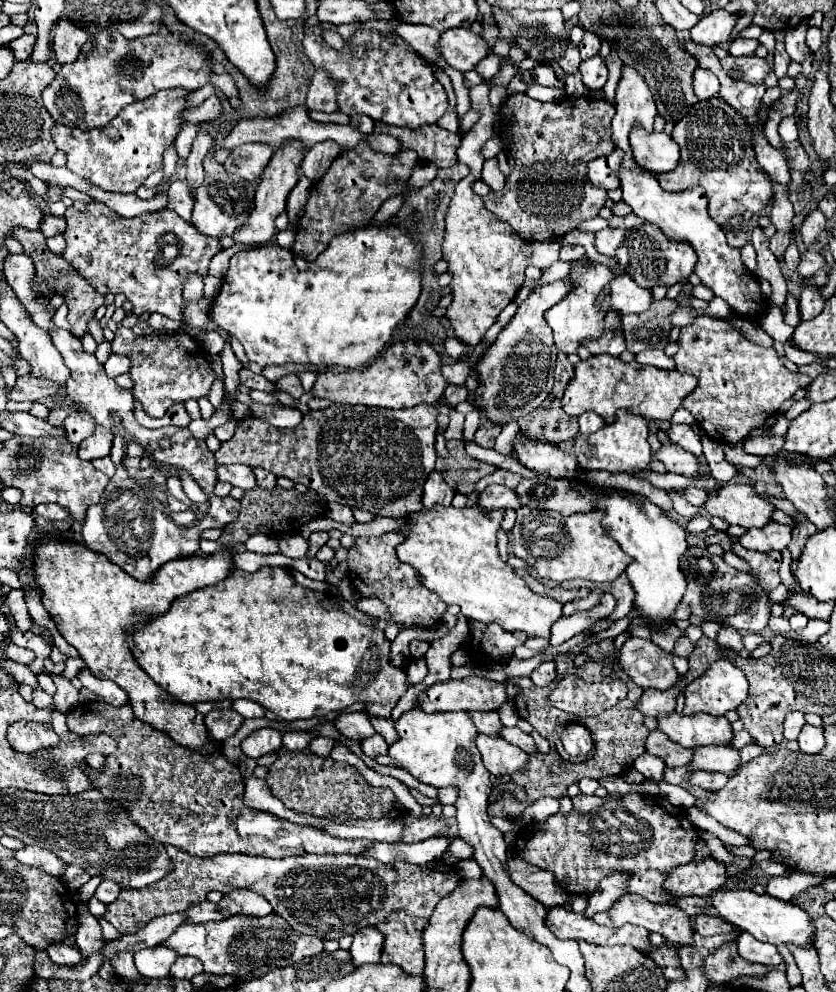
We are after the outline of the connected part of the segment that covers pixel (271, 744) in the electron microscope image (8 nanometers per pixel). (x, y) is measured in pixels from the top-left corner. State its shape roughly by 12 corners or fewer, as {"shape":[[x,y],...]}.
{"shape":[[255,730],[241,742],[249,758],[281,748],[281,732]]}

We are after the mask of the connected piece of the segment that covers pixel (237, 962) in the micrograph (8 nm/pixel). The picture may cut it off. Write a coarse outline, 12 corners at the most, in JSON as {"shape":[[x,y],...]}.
{"shape":[[281,916],[183,924],[163,946],[213,976],[323,952]]}

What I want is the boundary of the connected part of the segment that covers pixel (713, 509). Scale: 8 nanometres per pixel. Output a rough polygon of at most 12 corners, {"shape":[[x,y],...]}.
{"shape":[[721,486],[703,508],[743,528],[763,528],[775,506],[753,486]]}

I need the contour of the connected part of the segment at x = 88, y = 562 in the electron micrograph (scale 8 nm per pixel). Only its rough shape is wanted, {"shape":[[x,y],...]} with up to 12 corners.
{"shape":[[43,538],[35,580],[63,638],[133,714],[215,754],[203,716],[135,664],[139,624],[217,584],[231,552],[127,576]]}

